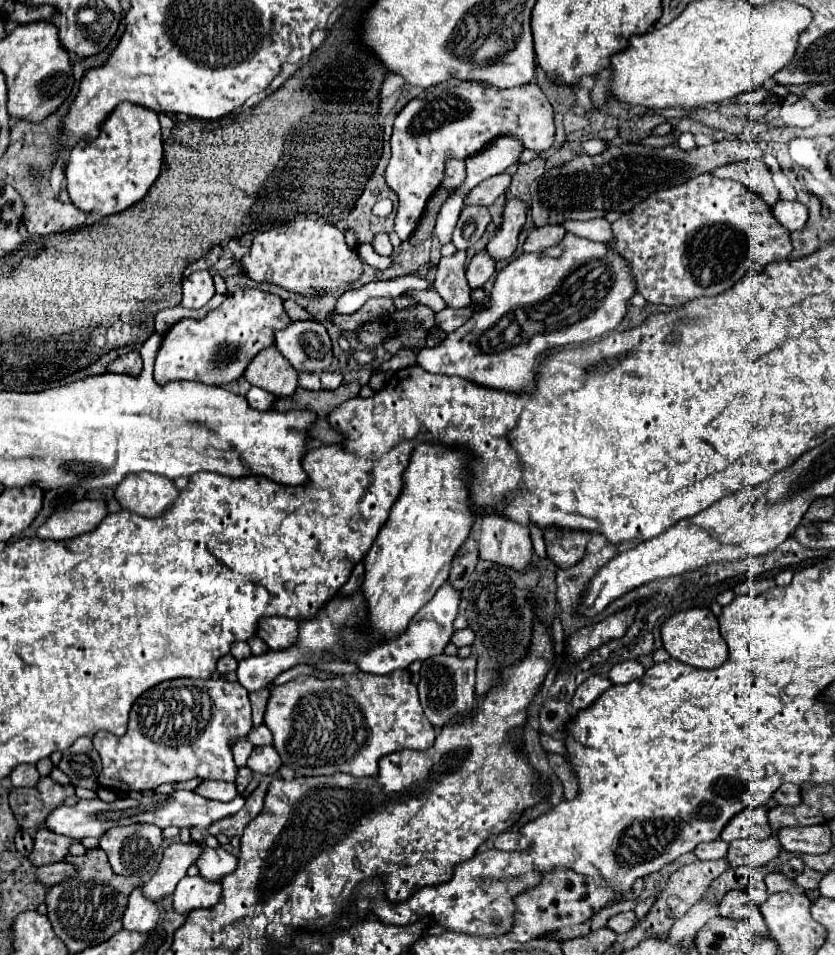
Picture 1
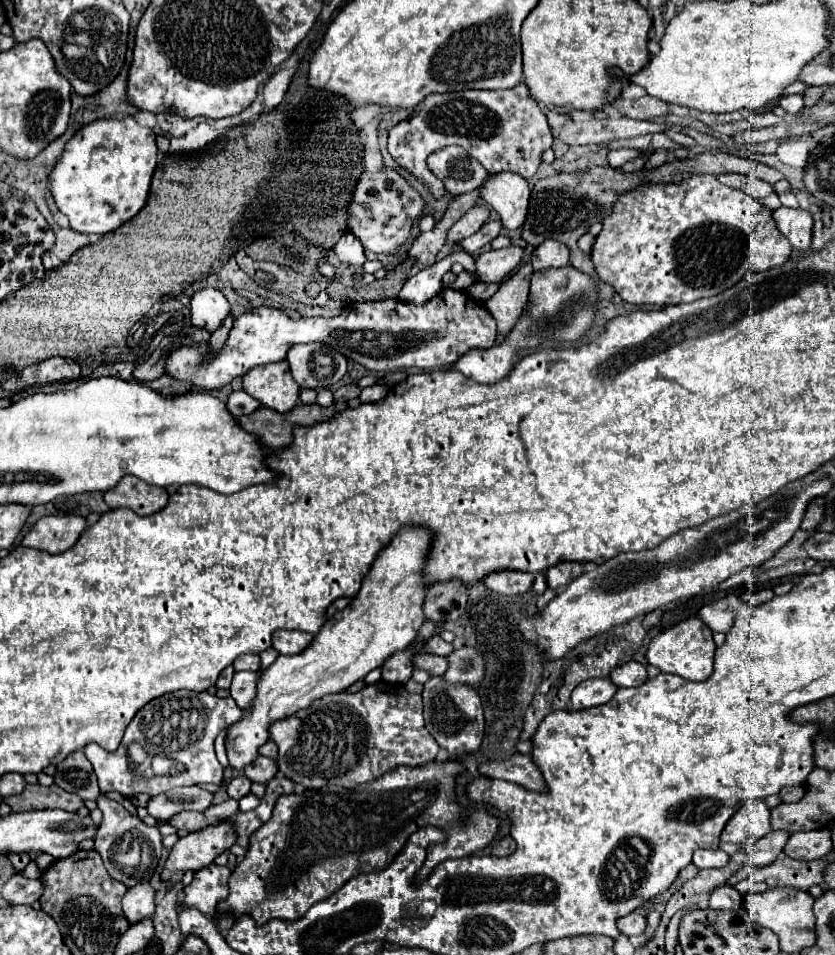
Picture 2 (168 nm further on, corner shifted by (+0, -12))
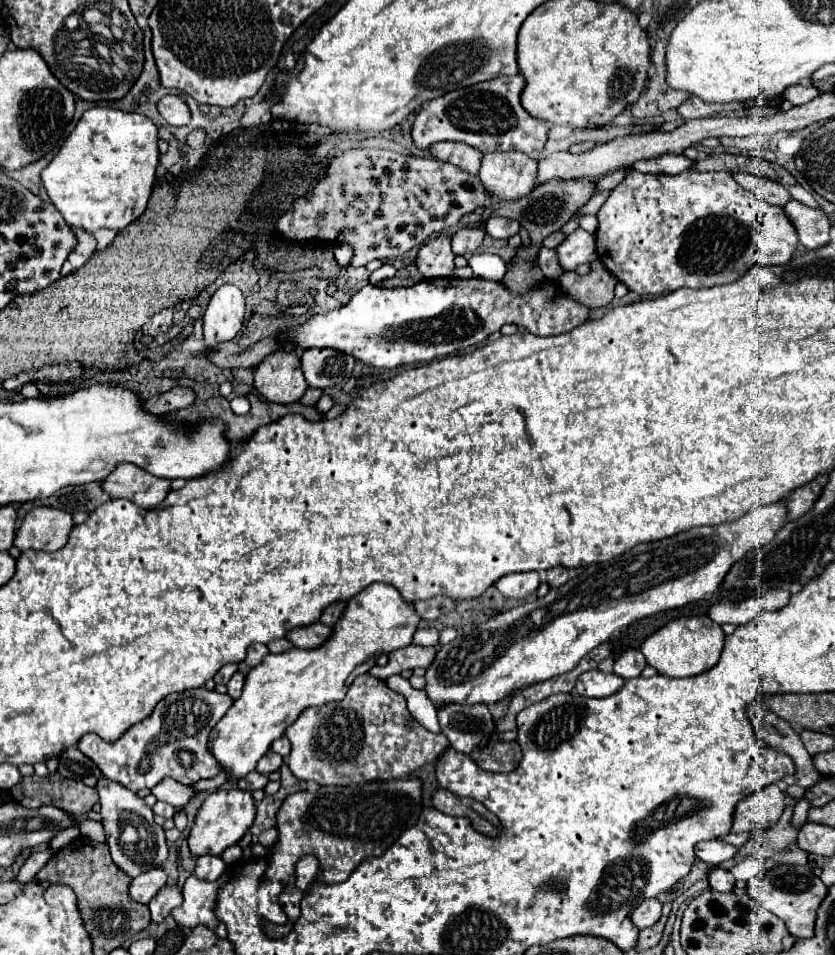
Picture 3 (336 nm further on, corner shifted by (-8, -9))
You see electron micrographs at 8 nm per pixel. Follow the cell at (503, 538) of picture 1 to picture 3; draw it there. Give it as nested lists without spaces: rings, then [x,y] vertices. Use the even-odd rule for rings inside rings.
[[[523,572],[523,574],[507,574],[495,582],[497,590],[505,598],[527,598],[541,584],[539,572]]]

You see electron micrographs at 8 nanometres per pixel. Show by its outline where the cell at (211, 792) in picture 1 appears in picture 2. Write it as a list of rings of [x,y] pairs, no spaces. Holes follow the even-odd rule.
[[[179,787],[151,797],[147,811],[159,821],[165,821],[181,811],[205,811],[211,805],[211,799],[213,793],[201,787]]]

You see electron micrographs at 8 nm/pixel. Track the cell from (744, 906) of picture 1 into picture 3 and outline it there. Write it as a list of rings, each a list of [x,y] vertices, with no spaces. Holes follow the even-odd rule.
[[[715,868],[709,874],[709,884],[717,892],[733,892],[735,890],[735,878],[731,876],[731,872],[721,870],[721,868]]]

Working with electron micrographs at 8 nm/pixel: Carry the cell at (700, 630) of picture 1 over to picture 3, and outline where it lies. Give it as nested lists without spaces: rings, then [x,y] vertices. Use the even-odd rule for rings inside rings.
[[[703,616],[703,626],[699,630],[689,630],[687,628],[687,618],[679,618],[651,634],[643,644],[641,652],[647,658],[647,664],[657,668],[661,674],[667,674],[671,678],[687,678],[687,676],[697,676],[707,670],[711,670],[721,656],[723,650],[723,640],[725,634],[719,624],[715,624],[709,616]]]

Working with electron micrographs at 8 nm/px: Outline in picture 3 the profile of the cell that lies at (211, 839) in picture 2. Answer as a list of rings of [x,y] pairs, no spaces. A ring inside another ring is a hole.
[[[219,788],[203,802],[203,806],[197,812],[193,828],[187,836],[191,854],[193,856],[203,856],[203,854],[221,856],[225,848],[237,844],[245,836],[245,832],[251,828],[253,820],[255,820],[255,804],[253,804],[253,798],[249,792]]]

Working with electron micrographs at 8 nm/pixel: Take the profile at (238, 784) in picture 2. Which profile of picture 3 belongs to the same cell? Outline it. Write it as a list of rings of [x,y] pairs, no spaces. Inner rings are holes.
[[[251,772],[251,774],[247,774],[245,778],[241,778],[241,780],[237,782],[237,786],[239,786],[241,790],[253,792],[253,790],[263,790],[267,782],[269,782],[267,776],[263,776],[263,774],[259,774],[259,772]]]

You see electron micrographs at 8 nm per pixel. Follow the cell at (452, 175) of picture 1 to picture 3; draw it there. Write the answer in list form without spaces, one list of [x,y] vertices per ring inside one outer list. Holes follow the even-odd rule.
[[[439,142],[429,152],[431,152],[431,156],[435,160],[449,162],[455,168],[461,168],[463,172],[473,174],[473,176],[479,174],[483,152],[479,152],[477,148],[473,148],[469,144],[461,144],[461,142]]]

